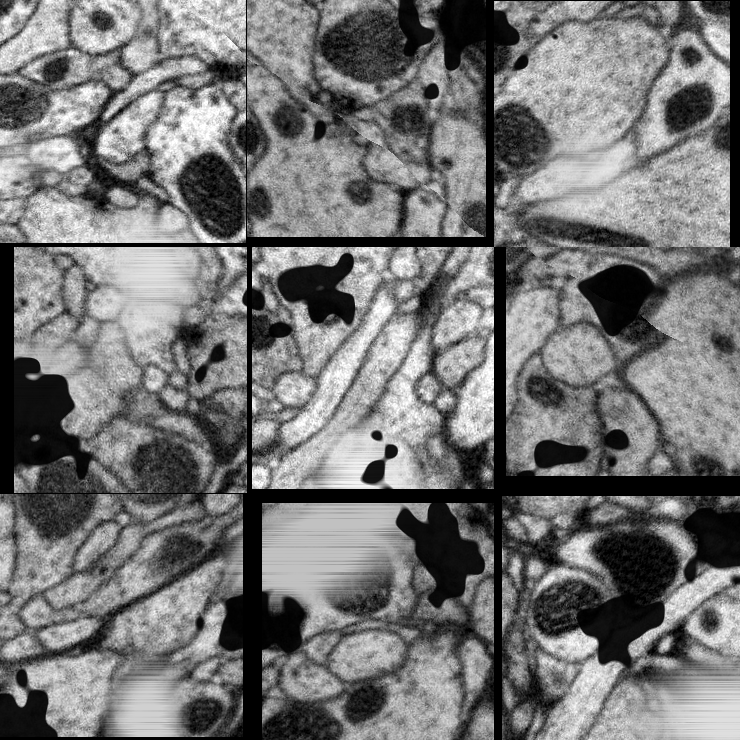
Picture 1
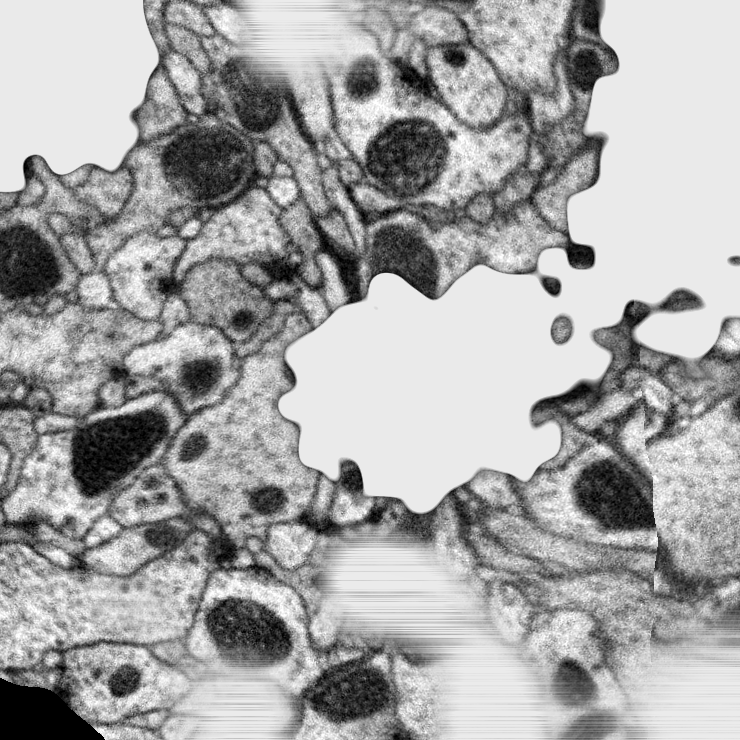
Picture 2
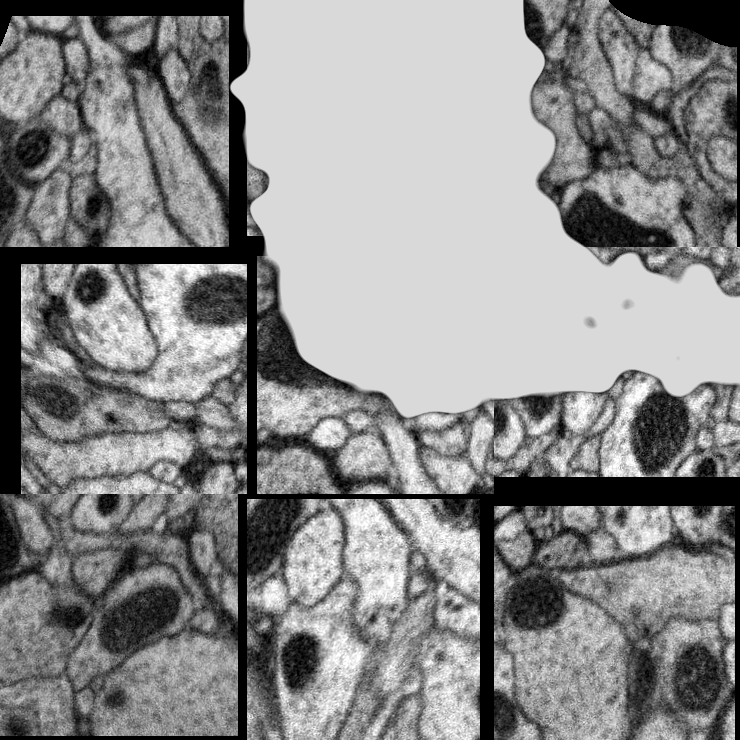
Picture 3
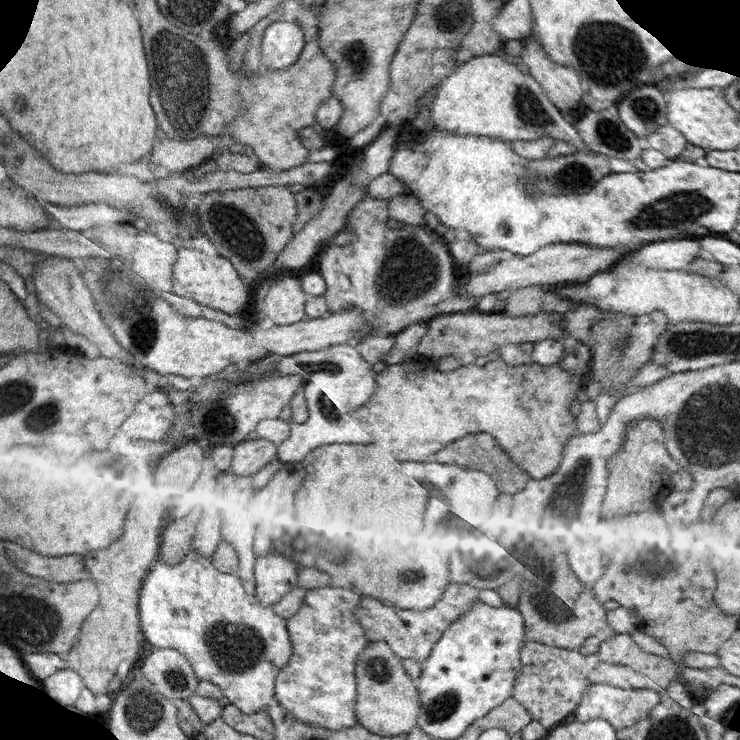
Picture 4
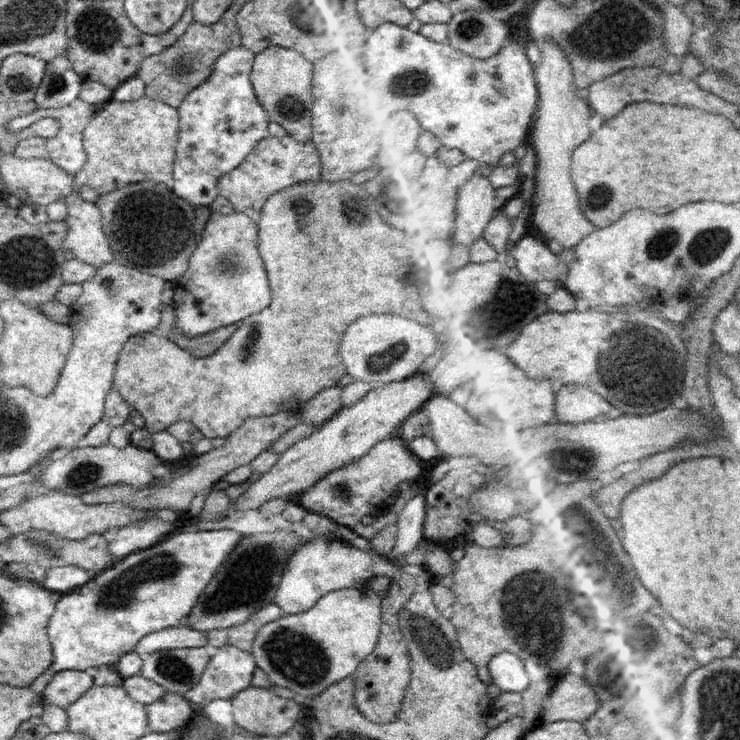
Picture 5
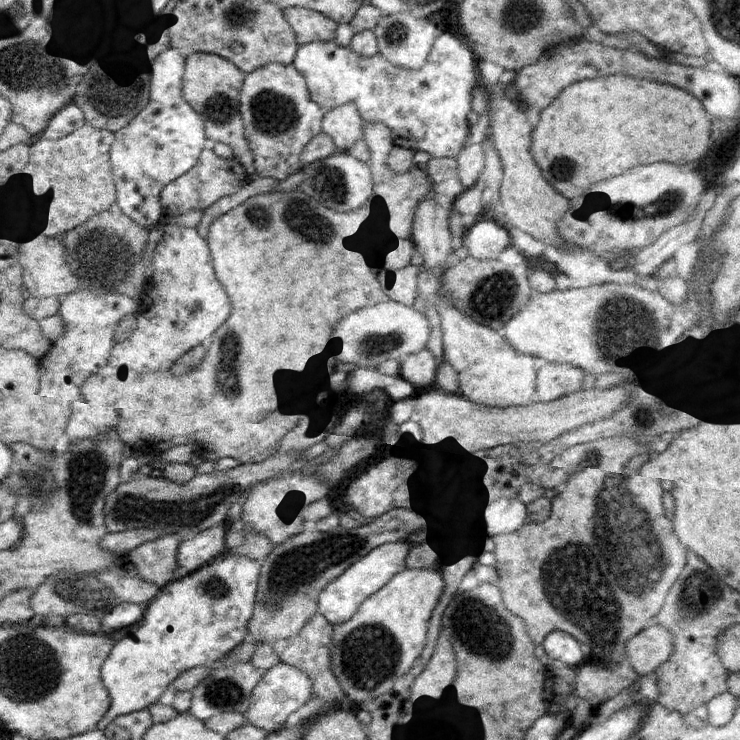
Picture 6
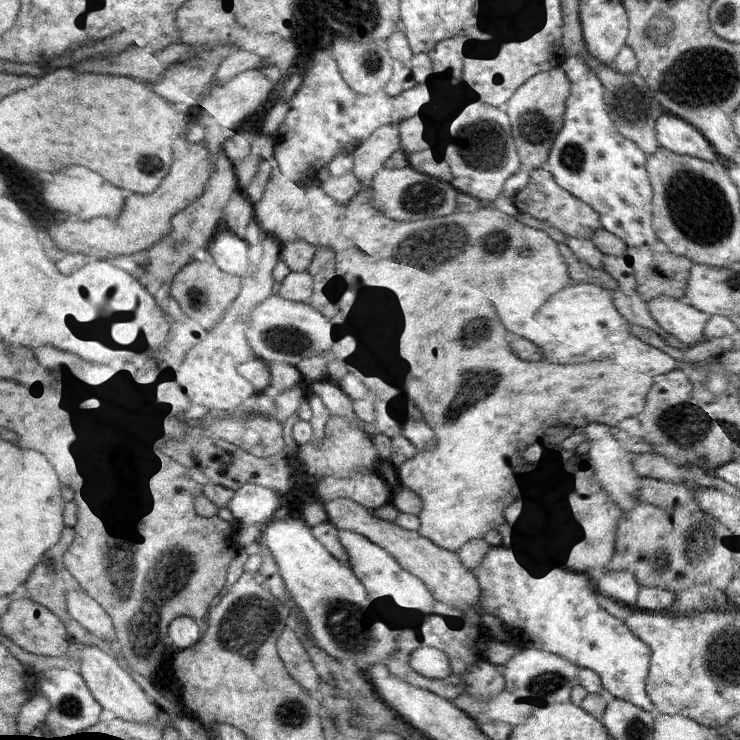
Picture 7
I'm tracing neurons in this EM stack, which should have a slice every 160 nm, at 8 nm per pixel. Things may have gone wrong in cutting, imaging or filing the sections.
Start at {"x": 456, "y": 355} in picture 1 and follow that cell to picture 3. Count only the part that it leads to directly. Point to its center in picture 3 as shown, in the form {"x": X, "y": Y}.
{"x": 363, "y": 457}

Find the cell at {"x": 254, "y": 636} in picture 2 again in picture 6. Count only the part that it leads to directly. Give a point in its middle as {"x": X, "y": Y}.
{"x": 427, "y": 109}

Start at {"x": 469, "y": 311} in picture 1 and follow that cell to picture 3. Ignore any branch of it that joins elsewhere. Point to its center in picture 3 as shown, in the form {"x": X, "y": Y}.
{"x": 464, "y": 488}

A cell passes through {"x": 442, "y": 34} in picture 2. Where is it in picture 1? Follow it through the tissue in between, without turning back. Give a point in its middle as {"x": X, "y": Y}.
{"x": 307, "y": 682}

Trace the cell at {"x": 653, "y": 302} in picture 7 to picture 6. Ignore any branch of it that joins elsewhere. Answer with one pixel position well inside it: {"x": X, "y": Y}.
{"x": 90, "y": 316}

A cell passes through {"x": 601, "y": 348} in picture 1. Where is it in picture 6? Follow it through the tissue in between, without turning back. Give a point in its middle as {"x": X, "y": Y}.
{"x": 491, "y": 373}

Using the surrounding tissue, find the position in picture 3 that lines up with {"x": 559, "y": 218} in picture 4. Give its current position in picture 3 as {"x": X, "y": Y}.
{"x": 154, "y": 225}

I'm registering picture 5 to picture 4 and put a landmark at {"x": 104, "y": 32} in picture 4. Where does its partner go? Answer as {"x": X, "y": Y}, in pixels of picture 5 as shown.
{"x": 703, "y": 582}

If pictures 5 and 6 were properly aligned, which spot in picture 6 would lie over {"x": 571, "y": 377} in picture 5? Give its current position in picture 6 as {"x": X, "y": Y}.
{"x": 557, "y": 349}

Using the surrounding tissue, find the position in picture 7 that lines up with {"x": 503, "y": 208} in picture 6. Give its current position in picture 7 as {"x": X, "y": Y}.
{"x": 206, "y": 200}

